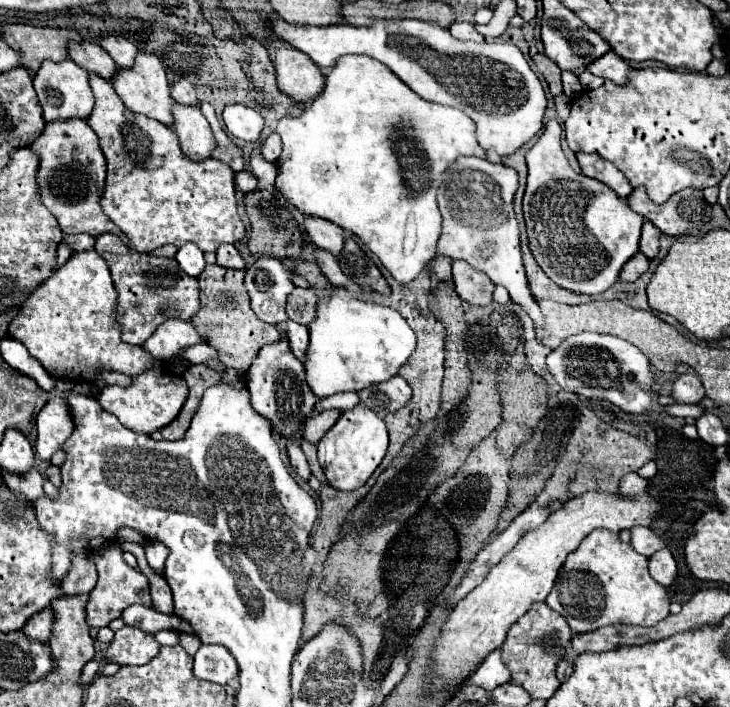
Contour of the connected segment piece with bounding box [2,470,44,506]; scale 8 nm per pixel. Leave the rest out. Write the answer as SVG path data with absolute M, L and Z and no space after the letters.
M30 470L26 476L16 476L16 474L8 474L8 472L2 472L2 474L4 474L6 486L12 492L22 494L30 506L34 506L36 500L44 496L44 488L42 488L44 478L40 476L38 470Z

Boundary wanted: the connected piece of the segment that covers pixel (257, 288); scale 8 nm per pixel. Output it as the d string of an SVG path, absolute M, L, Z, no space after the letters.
M258 258L248 270L244 286L250 296L254 314L268 324L284 324L286 316L286 298L292 292L294 284L290 282L290 270L286 270L276 258Z

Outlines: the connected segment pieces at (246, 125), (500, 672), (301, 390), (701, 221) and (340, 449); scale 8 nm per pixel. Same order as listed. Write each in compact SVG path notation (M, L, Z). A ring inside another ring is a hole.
M228 104L222 112L222 120L226 124L226 130L232 136L236 136L238 140L246 140L246 142L256 140L260 130L264 128L262 116L256 110L246 108L242 104Z
M494 650L471 675L470 683L484 690L494 690L500 684L510 682L510 668L502 662L502 650Z
M282 338L276 344L262 348L258 358L252 362L250 370L246 372L246 386L248 386L248 392L250 392L252 408L260 416L270 420L272 430L276 430L284 438L292 438L302 428L306 418L312 416L314 404L318 400L314 396L314 392L310 390L310 386L306 384L304 376L306 376L304 366L292 354L286 338Z
M640 186L640 188L634 188L632 194L628 196L628 206L630 206L634 212L642 214L644 218L648 218L656 228L660 228L660 230L662 230L664 234L668 234L668 236L698 236L700 230L702 230L702 228L710 222L710 218L712 218L712 206L704 200L702 190L694 190L694 188L684 188L684 190L676 192L676 194L672 194L672 196L668 198L668 202L664 202L664 204L654 204L654 202L648 198L644 186Z
M356 404L352 410L342 410L338 422L332 426L332 434L326 434L318 442L318 460L328 478L328 484L336 490L356 490L366 484L372 472L382 462L388 448L388 430L386 422L368 410L362 404Z

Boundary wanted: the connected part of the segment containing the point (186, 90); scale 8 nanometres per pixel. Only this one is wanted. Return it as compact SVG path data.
M178 80L178 82L172 84L172 98L178 104L184 104L184 106L196 106L198 104L194 86L190 82L186 82L186 80Z

